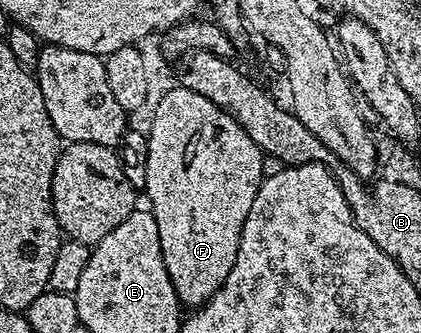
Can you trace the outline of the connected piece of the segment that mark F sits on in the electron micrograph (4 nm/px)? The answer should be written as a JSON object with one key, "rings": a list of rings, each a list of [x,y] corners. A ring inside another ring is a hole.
{"rings":[[[176,85],[173,91],[168,91],[156,103],[156,112],[152,115],[152,124],[146,127],[148,144],[150,145],[150,157],[146,161],[146,185],[143,190],[148,194],[147,206],[152,212],[154,221],[158,221],[158,241],[162,245],[162,257],[166,261],[166,273],[170,273],[170,281],[178,293],[181,304],[189,308],[199,309],[210,301],[218,293],[218,289],[230,277],[230,269],[234,269],[234,257],[238,257],[238,245],[240,244],[240,234],[242,225],[246,225],[246,217],[250,217],[250,205],[254,205],[254,197],[258,193],[260,184],[264,182],[264,152],[250,141],[246,129],[238,125],[238,121],[230,114],[224,111],[214,101],[206,101],[202,93],[194,93],[190,89]]]}

